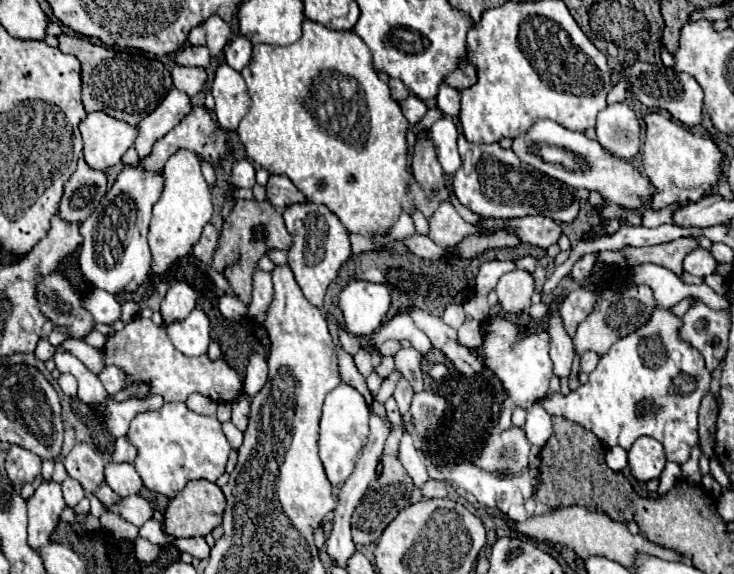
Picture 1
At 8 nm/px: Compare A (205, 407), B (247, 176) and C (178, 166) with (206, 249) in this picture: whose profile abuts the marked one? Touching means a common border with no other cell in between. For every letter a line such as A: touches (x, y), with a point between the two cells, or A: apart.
A: apart
B: apart
C: touches (200, 237)

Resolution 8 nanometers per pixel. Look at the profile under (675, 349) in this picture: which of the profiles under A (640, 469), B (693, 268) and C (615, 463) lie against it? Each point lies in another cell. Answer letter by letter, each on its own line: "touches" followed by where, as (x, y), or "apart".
A: touches (655, 439)
B: apart
C: touches (618, 445)

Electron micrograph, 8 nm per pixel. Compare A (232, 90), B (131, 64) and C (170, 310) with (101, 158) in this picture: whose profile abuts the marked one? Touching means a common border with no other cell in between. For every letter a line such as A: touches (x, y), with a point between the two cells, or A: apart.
A: apart
B: touches (112, 117)
C: apart

